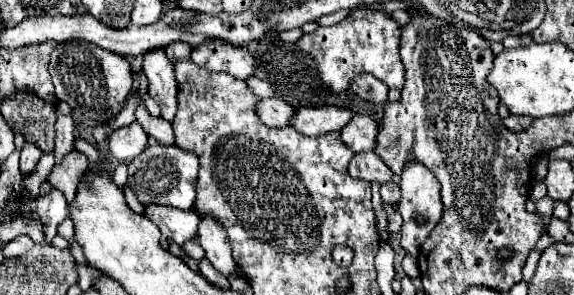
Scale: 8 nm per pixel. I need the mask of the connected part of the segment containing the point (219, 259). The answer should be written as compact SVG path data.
M210 216L210 218L202 218L200 222L200 238L198 238L200 246L206 252L206 258L210 260L210 264L226 278L230 276L238 276L238 268L236 262L232 258L230 252L230 244L228 244L228 236L226 230Z

